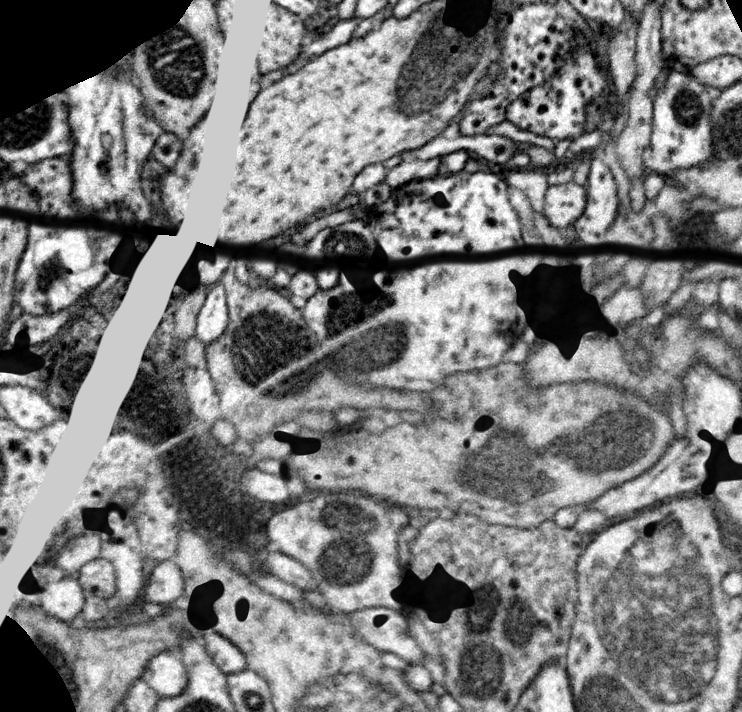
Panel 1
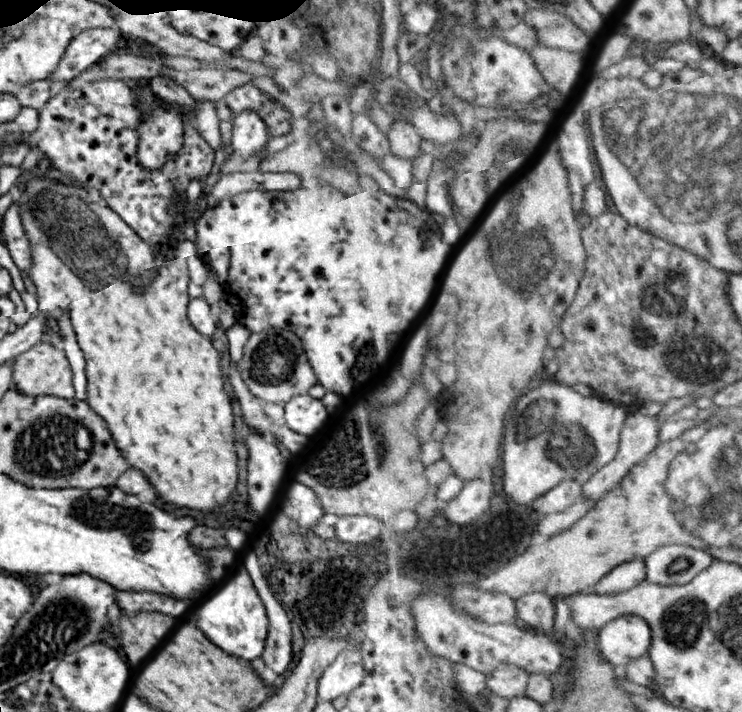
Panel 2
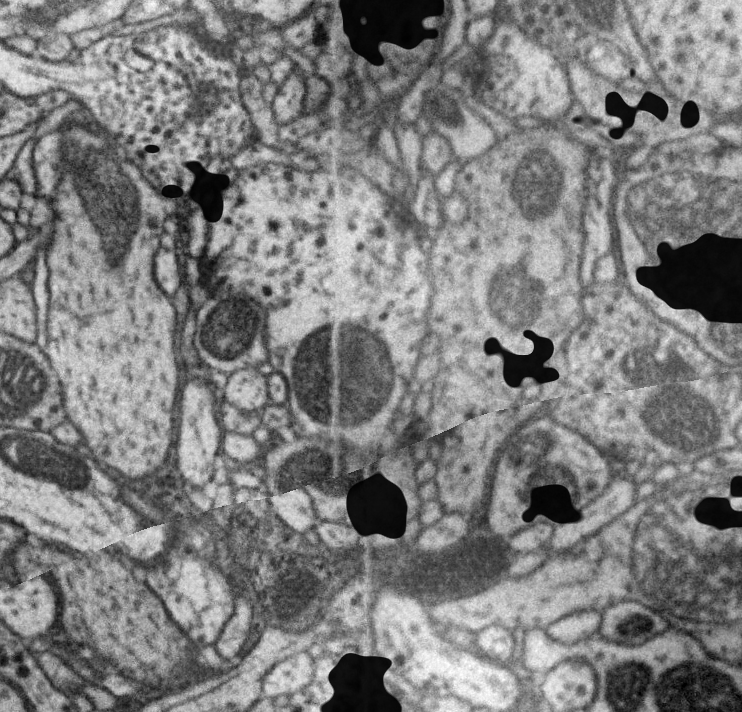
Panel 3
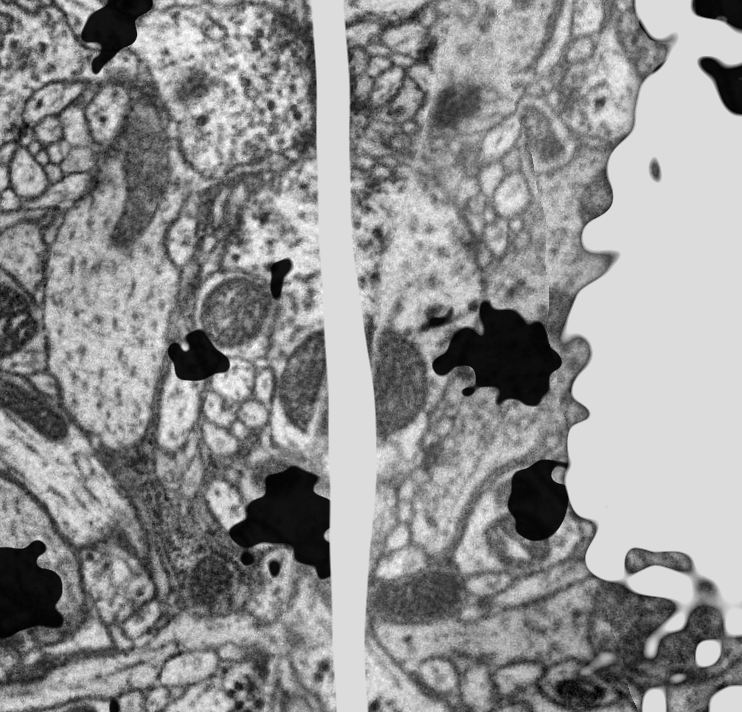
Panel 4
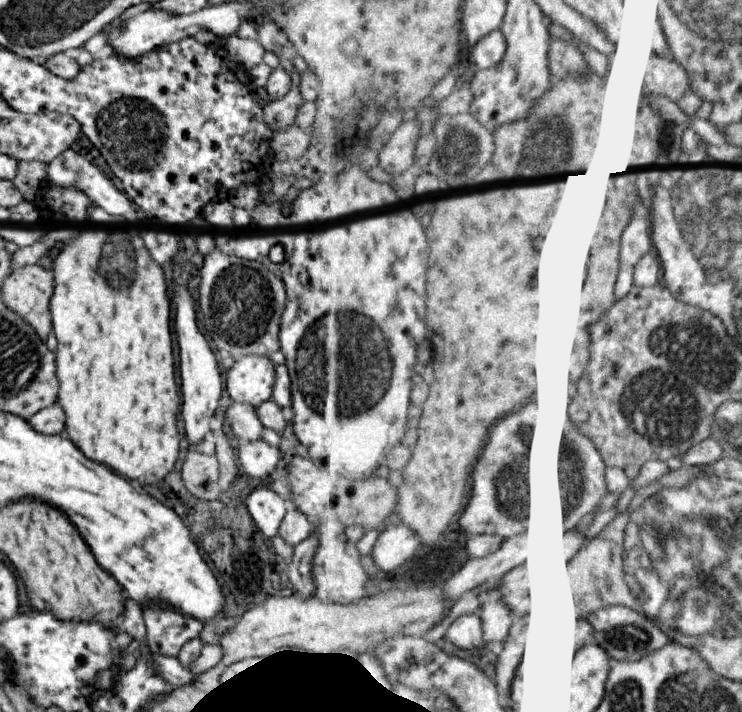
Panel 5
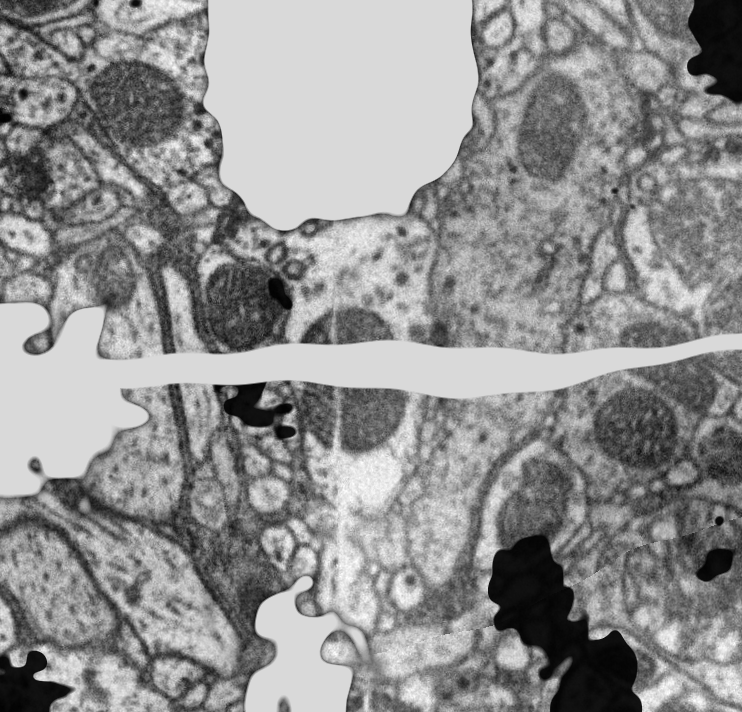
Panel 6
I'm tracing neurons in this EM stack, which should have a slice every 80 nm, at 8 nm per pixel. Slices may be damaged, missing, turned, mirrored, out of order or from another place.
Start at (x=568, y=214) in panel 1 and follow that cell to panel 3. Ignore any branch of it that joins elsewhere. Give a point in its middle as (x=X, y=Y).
(x=288, y=103)

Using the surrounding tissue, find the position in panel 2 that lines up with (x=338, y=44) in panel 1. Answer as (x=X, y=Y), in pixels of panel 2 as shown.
(x=66, y=316)

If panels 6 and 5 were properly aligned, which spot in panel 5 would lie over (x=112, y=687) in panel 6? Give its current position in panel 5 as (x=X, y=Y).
(x=109, y=652)

